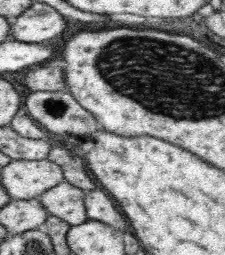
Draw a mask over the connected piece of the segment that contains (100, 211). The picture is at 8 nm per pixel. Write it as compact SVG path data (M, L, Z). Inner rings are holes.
M96 188L94 191L86 191L85 206L89 219L102 221L124 233L128 232L130 222L116 209L104 190Z

